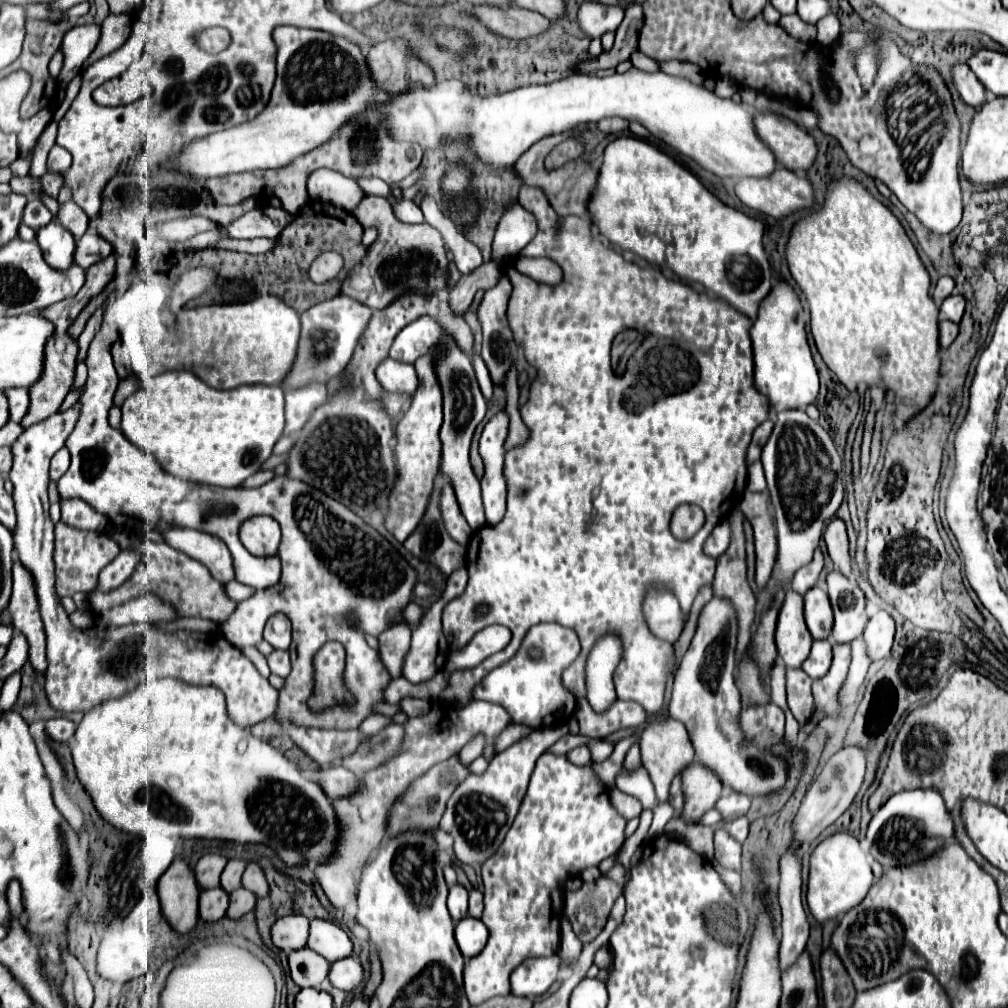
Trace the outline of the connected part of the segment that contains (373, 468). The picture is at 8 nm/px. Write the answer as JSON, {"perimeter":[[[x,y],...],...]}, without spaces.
{"perimeter":[[[406,294],[398,298],[388,308],[374,312],[366,332],[362,334],[354,356],[346,368],[352,374],[352,384],[356,386],[354,394],[336,394],[328,398],[326,404],[316,408],[308,424],[302,428],[294,448],[290,450],[288,458],[288,476],[298,478],[314,488],[328,492],[330,498],[342,502],[358,516],[368,516],[376,508],[388,506],[388,494],[392,490],[394,480],[394,452],[390,448],[390,440],[394,436],[394,428],[390,418],[380,410],[378,396],[382,386],[378,384],[374,370],[376,366],[388,356],[392,340],[396,334],[410,324],[412,320],[432,314],[440,320],[444,328],[454,336],[456,344],[470,354],[474,346],[474,336],[468,324],[462,318],[454,318],[448,310],[448,304],[442,302],[438,296],[430,300],[420,294]]]}

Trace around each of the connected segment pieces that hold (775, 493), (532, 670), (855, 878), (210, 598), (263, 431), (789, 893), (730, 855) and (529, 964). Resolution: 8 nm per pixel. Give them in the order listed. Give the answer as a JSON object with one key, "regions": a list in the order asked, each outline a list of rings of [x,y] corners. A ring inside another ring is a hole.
{"regions":[[[[804,410],[778,412],[774,430],[762,450],[762,466],[764,466],[764,474],[768,482],[770,502],[776,510],[776,534],[780,534],[778,536],[778,566],[772,574],[774,590],[766,588],[762,596],[758,596],[758,606],[768,606],[774,594],[782,596],[786,592],[794,572],[812,560],[812,554],[818,548],[824,526],[830,522],[830,518],[836,514],[836,510],[840,508],[844,500],[844,484],[842,484],[842,460],[836,452],[836,446],[830,434],[818,422],[810,420]]],[[[538,624],[528,630],[522,640],[520,650],[504,664],[494,668],[490,674],[482,678],[480,684],[472,690],[476,700],[488,700],[500,704],[516,724],[528,724],[532,728],[562,724],[566,718],[572,717],[577,708],[576,698],[560,684],[562,670],[574,662],[580,652],[580,642],[576,632],[564,628],[560,624]],[[540,646],[544,652],[542,660],[530,660],[528,648]]],[[[848,832],[832,834],[814,848],[810,856],[810,880],[806,900],[812,916],[818,922],[840,918],[842,914],[852,910],[856,904],[860,904],[860,900],[864,900],[870,886],[872,886],[872,868],[868,856],[852,834]]],[[[150,538],[140,540],[140,550],[146,550],[146,552],[142,552],[140,566],[120,588],[114,588],[110,592],[100,592],[100,590],[88,592],[86,602],[88,602],[88,612],[92,616],[98,618],[106,610],[122,606],[128,600],[140,598],[146,592],[152,592],[162,602],[170,604],[180,618],[194,616],[194,618],[208,618],[216,624],[224,624],[224,620],[228,620],[228,616],[236,610],[236,602],[232,598],[228,598],[224,584],[214,580],[212,574],[208,572],[208,568],[204,564],[200,564],[198,560],[186,556],[180,550],[170,548],[166,542],[152,542]]],[[[174,370],[156,376],[152,392],[142,392],[138,396],[144,398],[128,400],[132,402],[130,406],[136,408],[128,408],[126,412],[122,404],[120,430],[140,450],[152,452],[168,474],[178,476],[184,482],[238,488],[246,478],[260,472],[262,464],[270,458],[274,444],[284,432],[284,392],[280,386],[254,384],[234,390],[216,390],[208,388],[208,384],[204,384],[198,376],[192,376],[192,372],[188,370]]],[[[788,850],[780,860],[780,886],[778,900],[782,908],[782,940],[780,940],[780,968],[788,970],[804,952],[808,940],[808,920],[800,900],[800,862],[796,852]]],[[[716,830],[714,846],[716,846],[714,858],[718,860],[718,864],[738,872],[740,870],[740,852],[742,852],[740,850],[740,842],[736,842],[728,832]]],[[[560,956],[528,958],[510,976],[514,996],[542,996],[556,982]]]]}

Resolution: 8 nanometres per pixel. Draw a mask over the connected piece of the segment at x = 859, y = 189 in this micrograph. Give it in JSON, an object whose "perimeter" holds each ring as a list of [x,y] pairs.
{"perimeter":[[[840,176],[828,182],[826,186],[826,196],[824,196],[824,204],[818,212],[808,214],[806,218],[798,220],[792,230],[790,230],[790,238],[786,242],[786,262],[790,268],[792,278],[796,280],[796,284],[800,286],[800,290],[806,294],[808,306],[810,306],[810,332],[814,336],[816,348],[822,356],[822,360],[826,362],[826,366],[838,376],[838,380],[848,388],[854,390],[860,382],[864,382],[866,386],[886,386],[888,390],[896,392],[896,428],[904,424],[904,420],[912,418],[918,410],[922,410],[934,396],[936,386],[938,386],[938,368],[940,368],[940,356],[938,356],[938,308],[934,304],[934,300],[928,294],[928,286],[930,286],[930,276],[924,268],[924,264],[918,258],[918,252],[914,248],[914,244],[910,242],[910,238],[906,236],[902,224],[898,222],[898,218],[882,204],[878,202],[856,178],[852,176]]]}

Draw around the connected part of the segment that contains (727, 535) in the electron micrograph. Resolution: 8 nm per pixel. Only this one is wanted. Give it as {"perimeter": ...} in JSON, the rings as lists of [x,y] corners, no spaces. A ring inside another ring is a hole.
{"perimeter":[[[724,518],[720,524],[716,524],[716,528],[712,530],[712,534],[704,542],[704,552],[708,556],[712,556],[712,558],[718,558],[720,554],[726,552],[728,544],[730,544],[730,538],[732,538],[730,524],[728,524],[728,518]]]}

